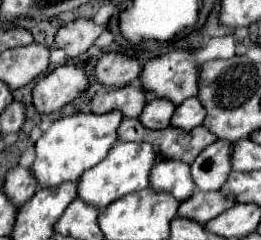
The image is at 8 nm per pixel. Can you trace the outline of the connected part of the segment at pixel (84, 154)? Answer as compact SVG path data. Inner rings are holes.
M77 112L73 116L63 116L55 120L53 126L45 130L43 136L35 144L37 158L31 170L39 186L55 188L63 182L79 180L81 174L93 168L97 162L101 162L111 150L111 146L117 142L117 126L121 124L121 120L123 120L121 112L109 112L109 114Z

